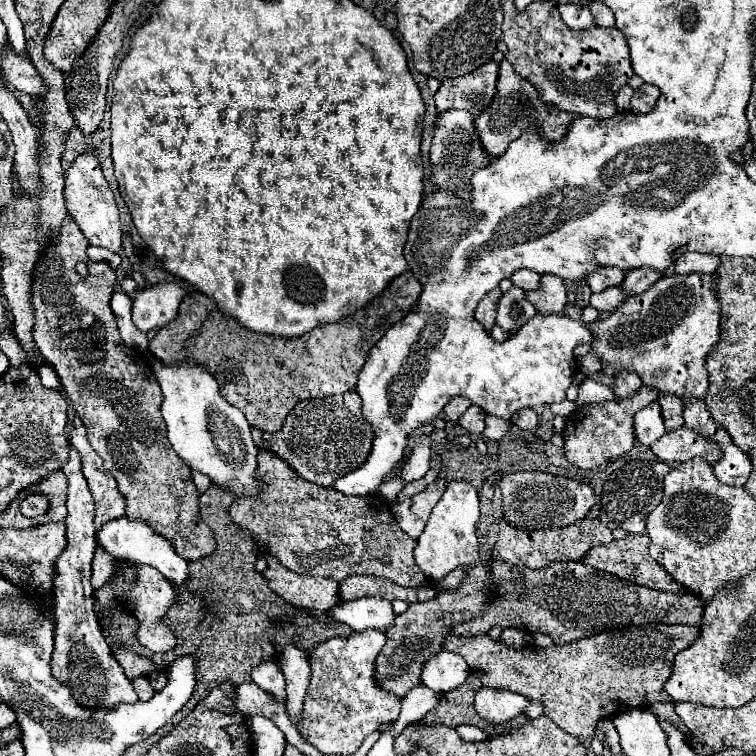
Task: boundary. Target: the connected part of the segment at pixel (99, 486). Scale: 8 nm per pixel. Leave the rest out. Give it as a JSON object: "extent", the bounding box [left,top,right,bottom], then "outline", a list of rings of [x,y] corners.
{"extent":[70,418,126,530],"outline":[[[80,418],[74,420],[74,430],[70,436],[72,446],[82,454],[82,472],[88,480],[88,488],[96,500],[96,518],[94,526],[100,530],[106,522],[122,518],[126,514],[126,500],[116,488],[116,480],[110,472],[104,470],[102,458],[94,452],[86,438],[86,428]]]}

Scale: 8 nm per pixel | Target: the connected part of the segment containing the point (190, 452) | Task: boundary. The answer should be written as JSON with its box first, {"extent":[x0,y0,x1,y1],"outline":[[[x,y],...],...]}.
{"extent":[152,360,262,496],"outline":[[[152,360],[152,370],[164,394],[160,412],[176,454],[192,470],[204,472],[212,482],[236,492],[236,496],[256,496],[262,488],[254,480],[258,448],[250,436],[250,424],[236,406],[226,402],[214,376],[204,370],[204,364],[190,362],[176,362],[168,366]]]}

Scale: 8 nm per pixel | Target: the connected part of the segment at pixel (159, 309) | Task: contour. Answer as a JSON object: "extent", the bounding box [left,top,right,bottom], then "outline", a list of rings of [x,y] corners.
{"extent":[132,282,186,332],"outline":[[[162,282],[148,288],[142,288],[134,298],[132,320],[140,332],[148,332],[156,326],[164,326],[170,322],[180,306],[186,290],[176,282]]]}

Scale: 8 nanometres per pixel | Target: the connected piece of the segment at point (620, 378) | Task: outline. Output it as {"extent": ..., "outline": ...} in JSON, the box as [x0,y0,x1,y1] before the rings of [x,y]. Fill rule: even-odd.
{"extent":[612,372,642,398],"outline":[[[618,372],[614,378],[612,378],[612,392],[618,396],[618,398],[628,398],[632,396],[632,392],[638,392],[638,388],[642,386],[642,380],[636,372]]]}

